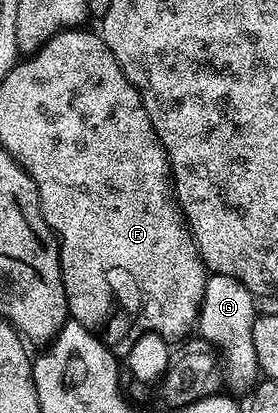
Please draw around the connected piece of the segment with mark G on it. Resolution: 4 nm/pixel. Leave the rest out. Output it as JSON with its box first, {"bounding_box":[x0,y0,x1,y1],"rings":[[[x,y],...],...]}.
{"bounding_box":[196,274,260,395],"rings":[[[210,274],[206,279],[202,307],[198,313],[196,330],[208,344],[218,351],[221,369],[224,371],[224,382],[235,390],[235,395],[253,391],[260,381],[256,344],[252,344],[252,328],[256,317],[254,310],[256,295],[240,280],[232,280],[232,276]]]}

